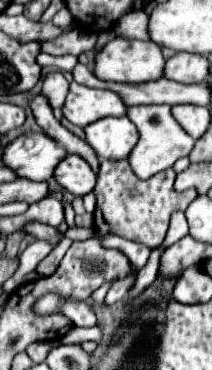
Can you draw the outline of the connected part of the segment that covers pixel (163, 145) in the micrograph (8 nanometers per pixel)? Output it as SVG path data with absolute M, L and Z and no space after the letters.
M137 105L127 111L127 117L135 123L135 127L139 131L139 143L129 155L129 165L137 177L149 179L149 177L173 167L173 163L177 159L189 157L189 153L193 151L195 139L189 137L189 133L185 133L181 129L181 125L171 115L169 105Z

